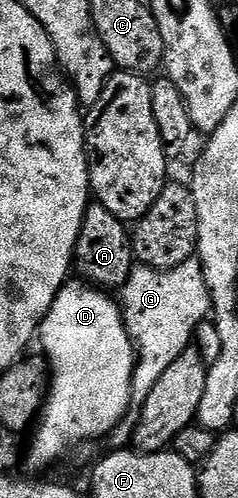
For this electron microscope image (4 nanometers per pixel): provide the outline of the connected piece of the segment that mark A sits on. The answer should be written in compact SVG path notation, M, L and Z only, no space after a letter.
M92 201L87 205L84 221L78 234L78 244L74 250L73 266L87 284L114 293L125 286L136 266L134 240L127 224L121 223L104 205Z

